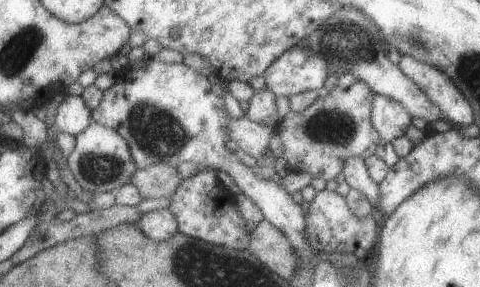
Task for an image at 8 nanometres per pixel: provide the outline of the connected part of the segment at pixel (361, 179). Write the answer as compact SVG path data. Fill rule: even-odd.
M359 157L348 158L340 174L350 189L356 189L364 195L372 207L381 207L378 184L369 176L365 163Z

